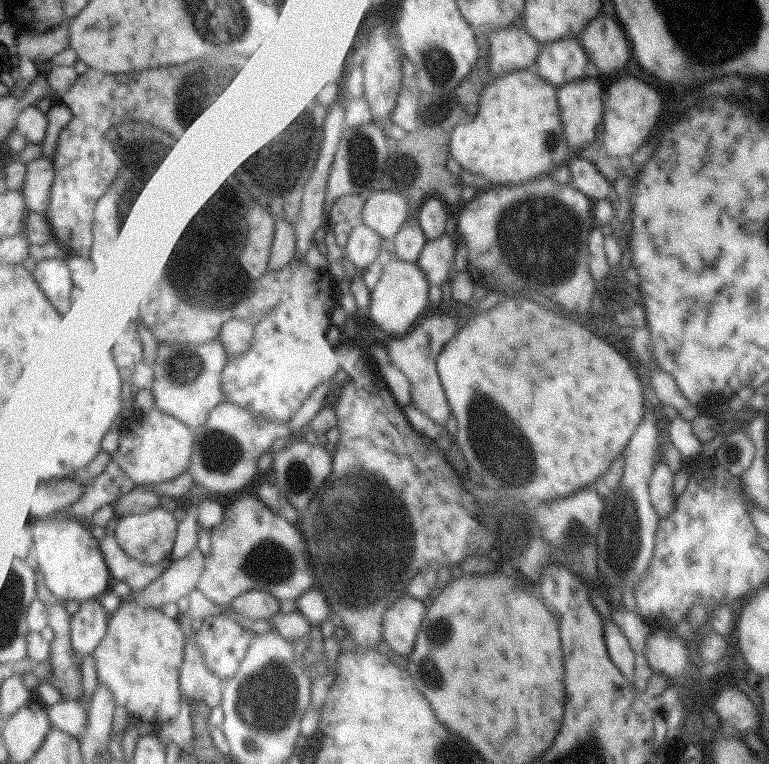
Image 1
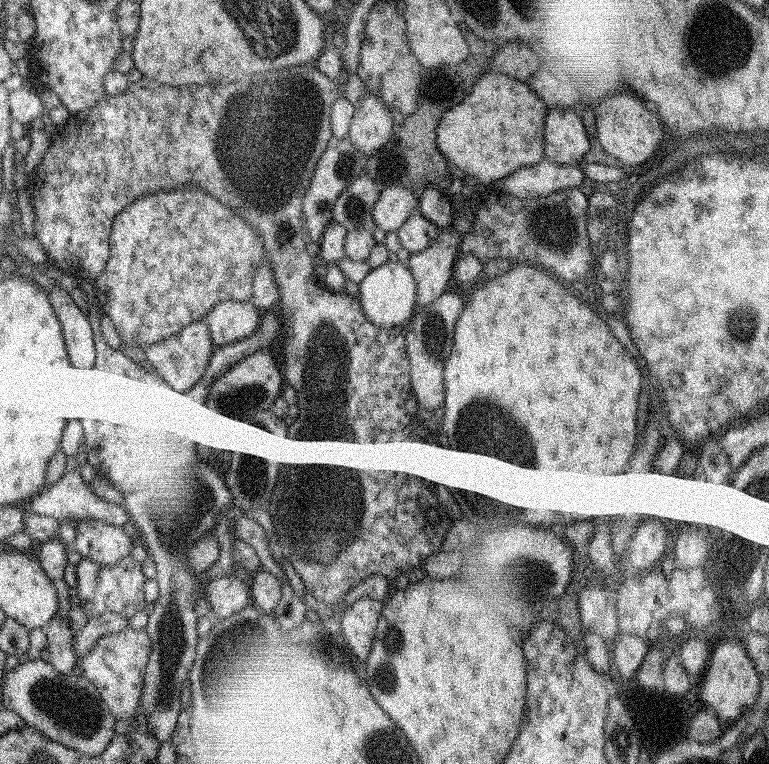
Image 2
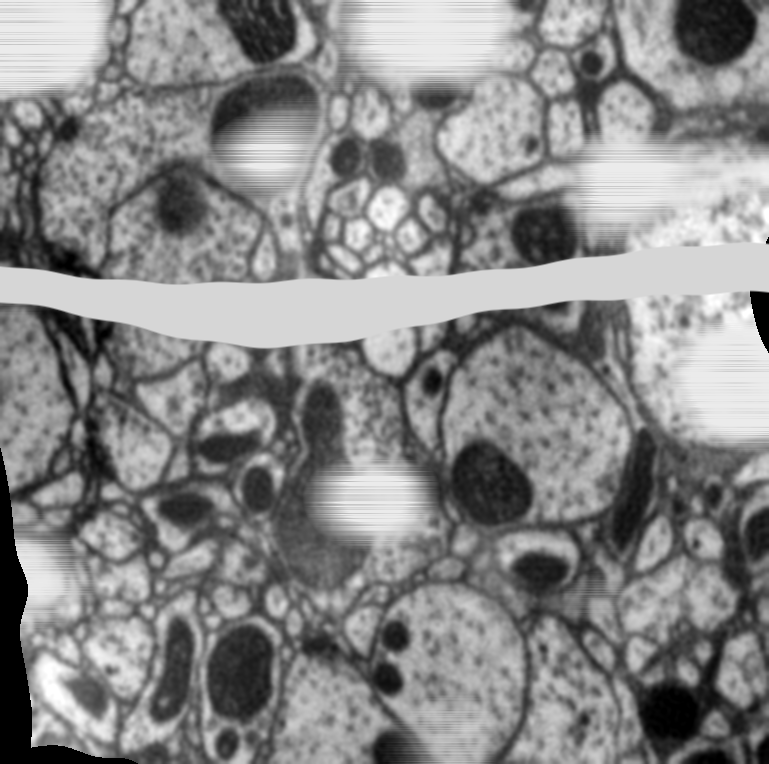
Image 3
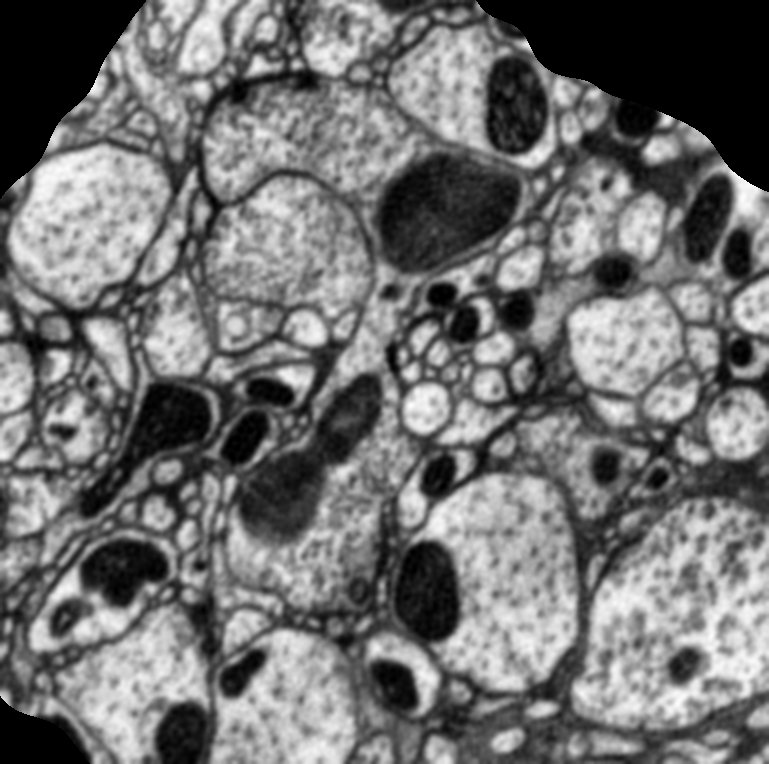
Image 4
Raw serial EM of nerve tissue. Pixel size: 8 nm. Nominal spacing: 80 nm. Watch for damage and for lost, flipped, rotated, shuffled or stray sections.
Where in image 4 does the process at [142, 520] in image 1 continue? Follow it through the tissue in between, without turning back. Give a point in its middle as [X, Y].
[95, 383]

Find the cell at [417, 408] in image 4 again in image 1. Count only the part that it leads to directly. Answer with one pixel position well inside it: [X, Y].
[401, 297]

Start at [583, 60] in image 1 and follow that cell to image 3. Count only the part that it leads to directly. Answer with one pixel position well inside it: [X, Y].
[553, 73]

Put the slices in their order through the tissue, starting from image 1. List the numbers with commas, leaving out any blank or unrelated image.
1, 3, 2, 4

